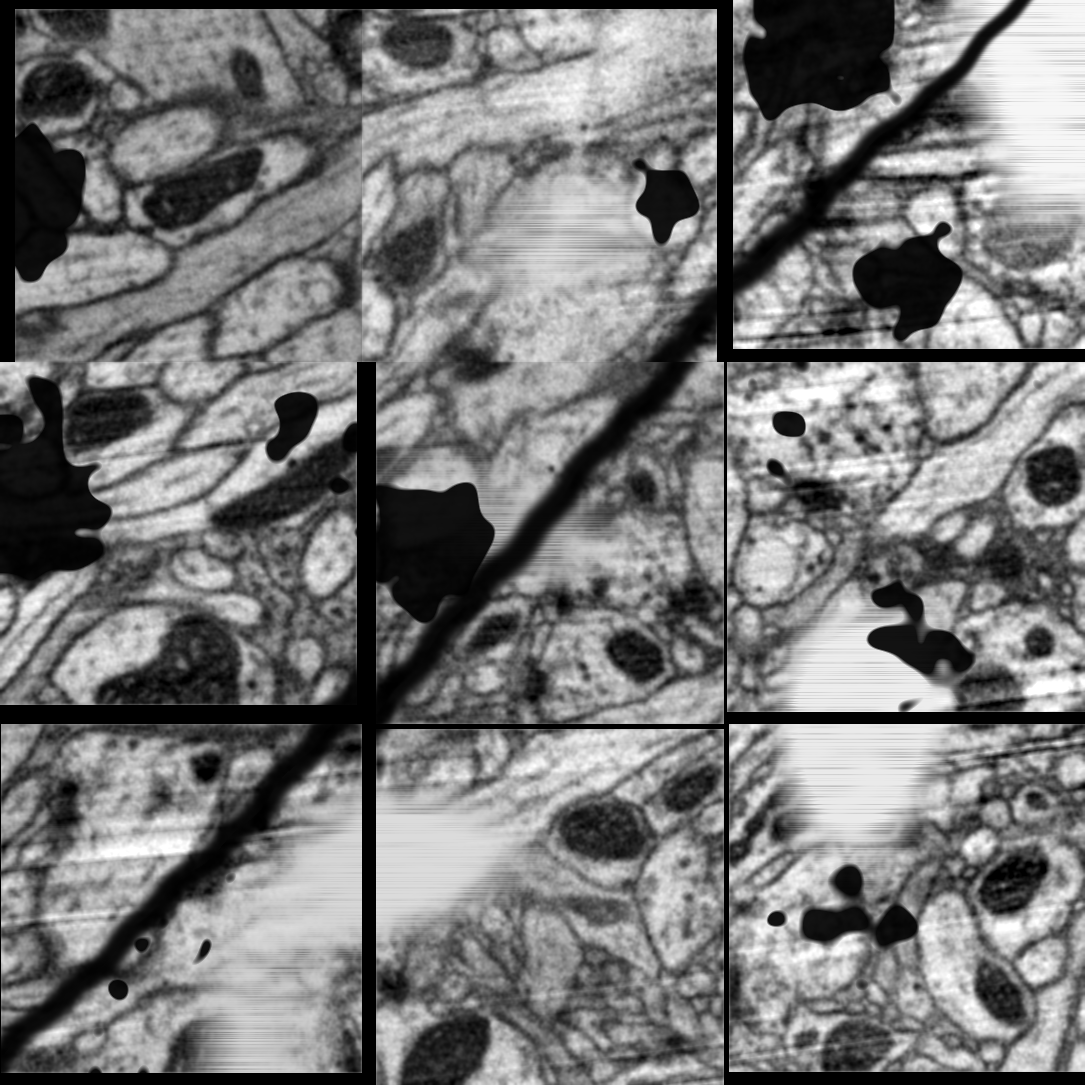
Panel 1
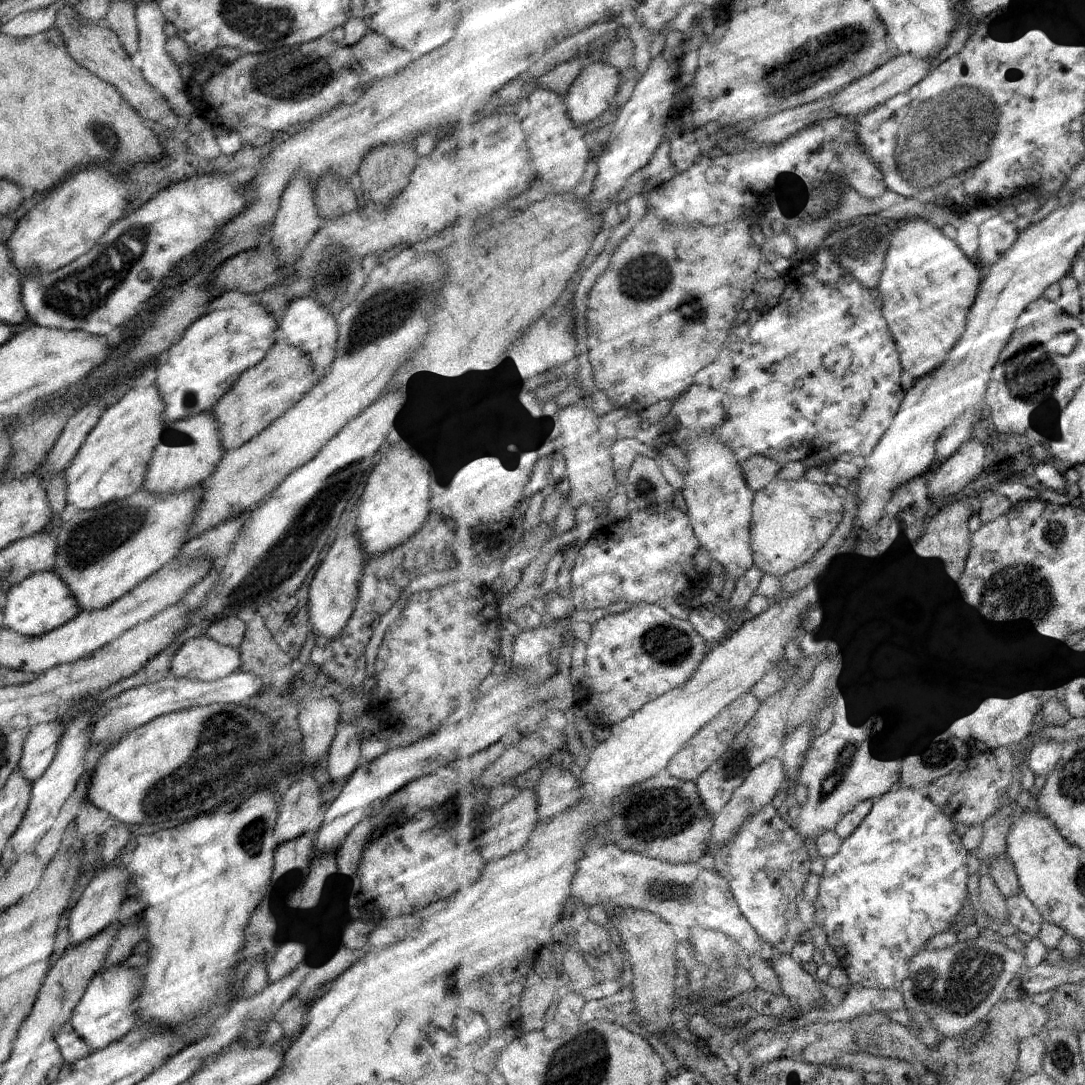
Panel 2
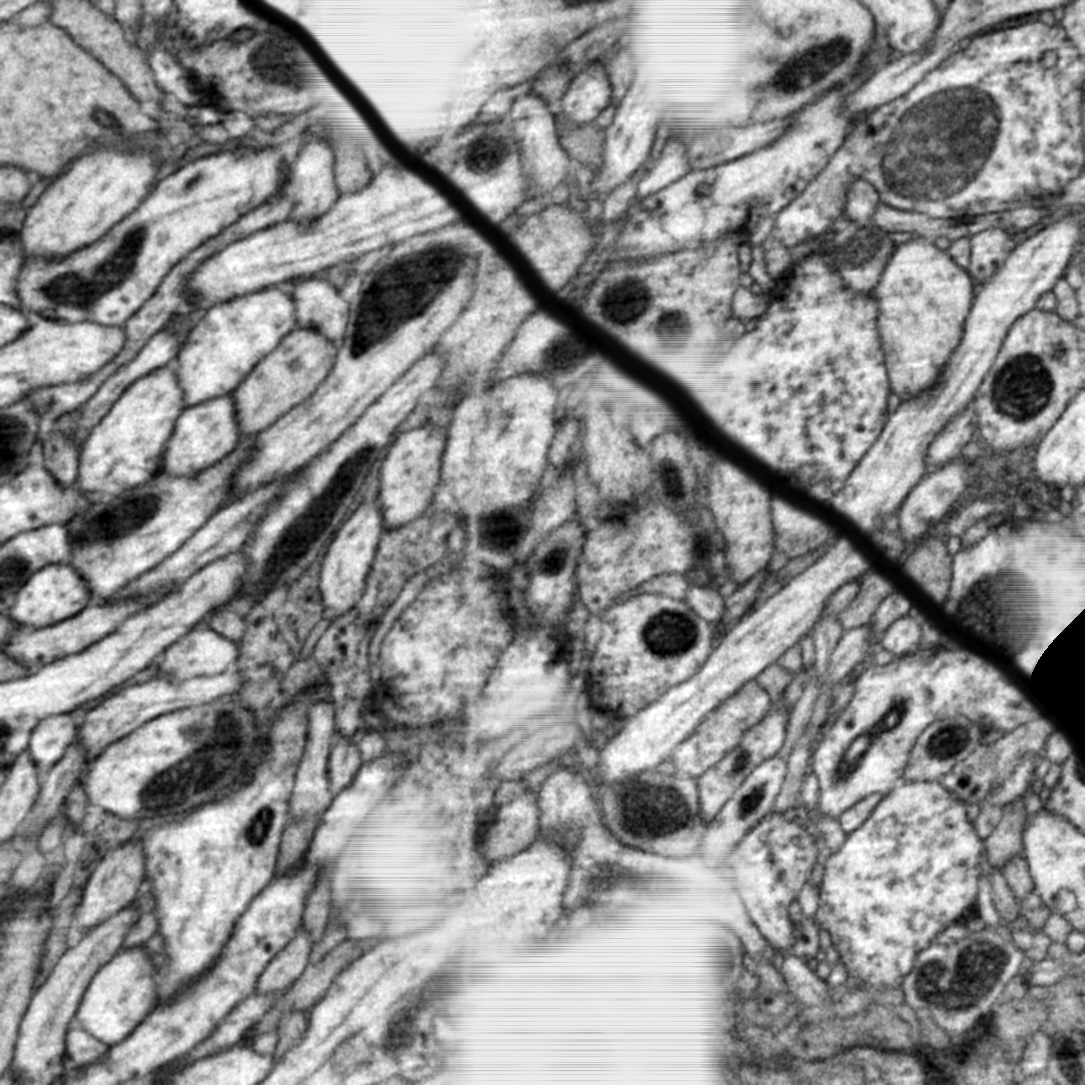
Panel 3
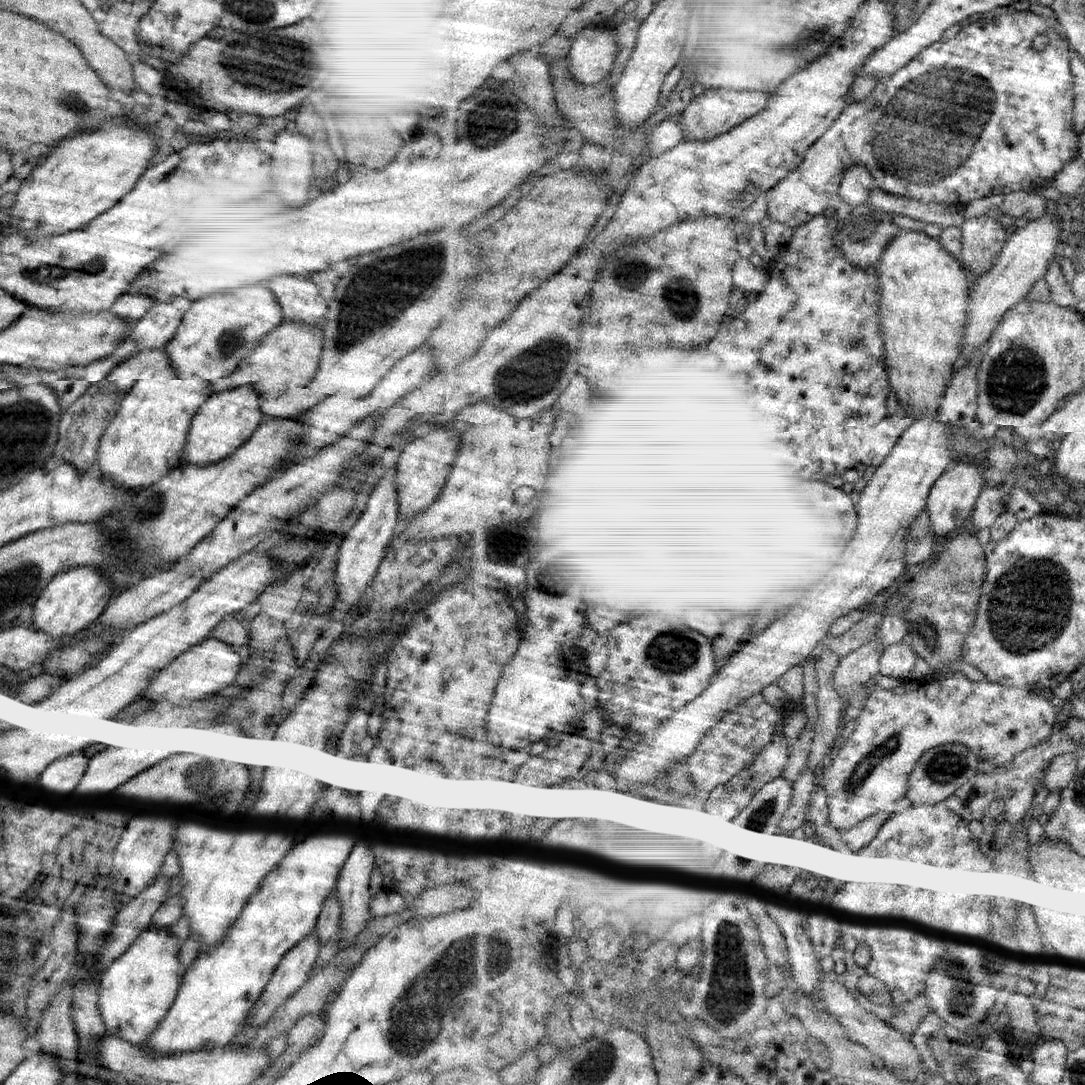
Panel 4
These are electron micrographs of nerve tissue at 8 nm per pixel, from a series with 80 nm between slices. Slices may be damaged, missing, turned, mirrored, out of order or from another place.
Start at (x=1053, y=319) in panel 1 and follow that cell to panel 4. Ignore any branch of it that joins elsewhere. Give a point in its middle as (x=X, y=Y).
(x=983, y=240)

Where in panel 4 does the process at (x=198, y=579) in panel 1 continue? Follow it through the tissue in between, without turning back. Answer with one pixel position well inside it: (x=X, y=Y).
(x=208, y=667)

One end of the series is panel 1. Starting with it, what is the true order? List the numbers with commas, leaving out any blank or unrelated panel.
1, 2, 3, 4

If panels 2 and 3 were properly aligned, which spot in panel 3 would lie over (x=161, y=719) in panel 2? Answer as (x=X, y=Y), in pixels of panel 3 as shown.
(x=164, y=715)

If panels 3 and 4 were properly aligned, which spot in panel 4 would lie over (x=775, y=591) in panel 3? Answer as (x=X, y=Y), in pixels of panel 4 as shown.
(x=775, y=615)

